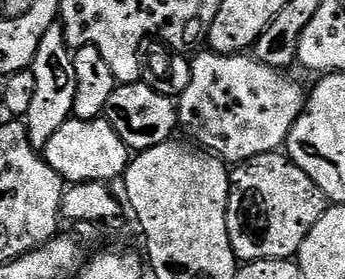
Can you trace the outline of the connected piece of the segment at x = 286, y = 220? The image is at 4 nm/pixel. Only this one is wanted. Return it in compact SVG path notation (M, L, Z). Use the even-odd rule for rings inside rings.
M281 152L265 153L233 166L227 215L228 239L239 262L284 261L293 258L300 243L328 208L324 191Z

